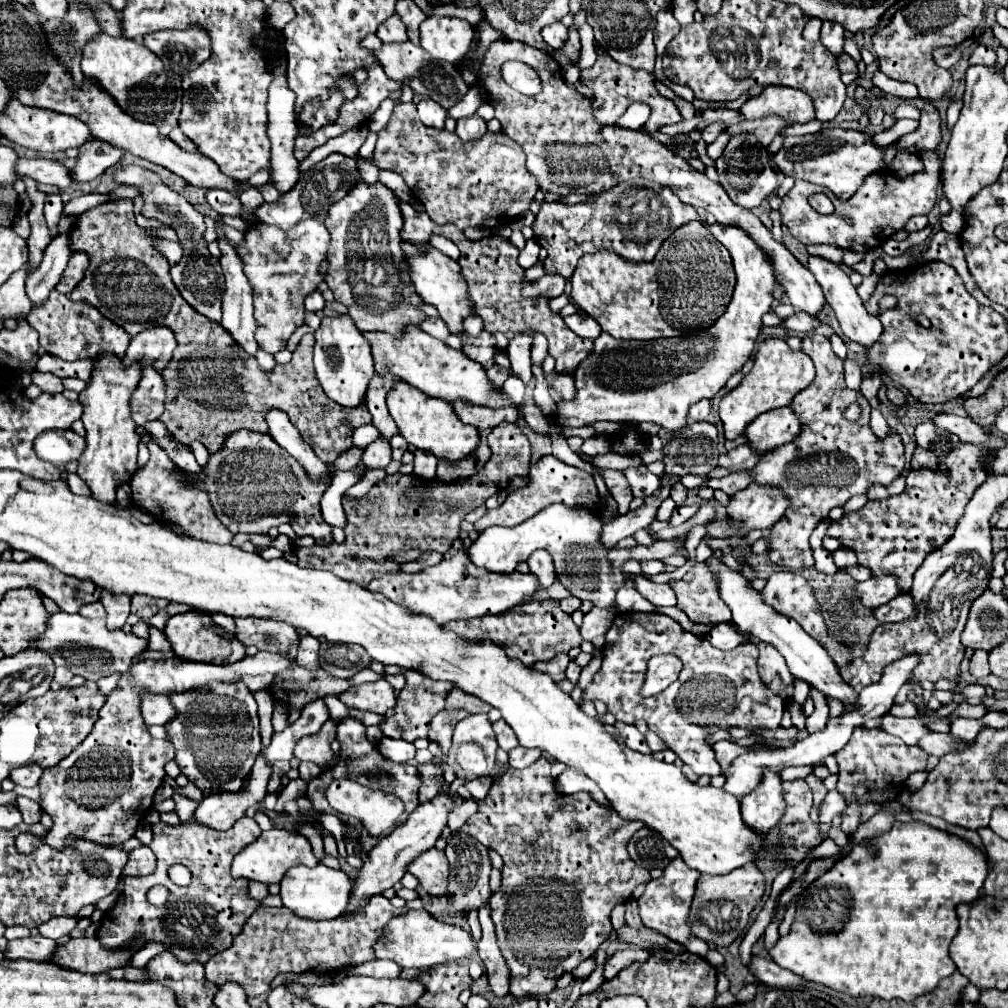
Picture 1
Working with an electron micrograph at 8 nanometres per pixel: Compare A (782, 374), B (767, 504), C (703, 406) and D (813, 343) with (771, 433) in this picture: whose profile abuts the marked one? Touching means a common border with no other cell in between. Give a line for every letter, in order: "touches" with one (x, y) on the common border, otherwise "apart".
A: touches (763, 413)
B: apart
C: apart
D: touches (796, 435)

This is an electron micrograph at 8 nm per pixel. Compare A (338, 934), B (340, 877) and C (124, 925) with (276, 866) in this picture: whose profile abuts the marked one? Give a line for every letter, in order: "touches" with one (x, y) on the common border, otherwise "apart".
A: apart
B: touches (297, 865)
C: touches (235, 855)

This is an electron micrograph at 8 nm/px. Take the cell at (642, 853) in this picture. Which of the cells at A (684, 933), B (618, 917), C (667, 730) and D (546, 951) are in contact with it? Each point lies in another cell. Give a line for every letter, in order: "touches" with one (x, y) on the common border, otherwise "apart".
A: touches (670, 861)
B: apart
C: apart
D: touches (629, 854)

